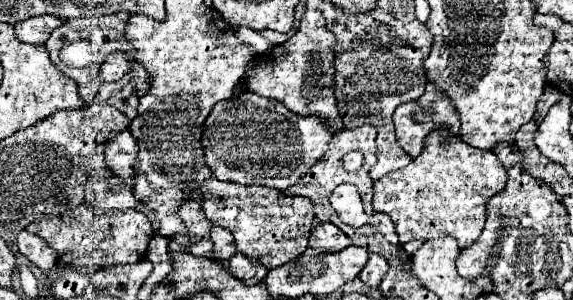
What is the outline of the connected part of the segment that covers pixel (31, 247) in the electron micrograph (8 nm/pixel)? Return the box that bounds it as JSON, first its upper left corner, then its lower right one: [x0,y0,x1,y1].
[16,230,56,274]

